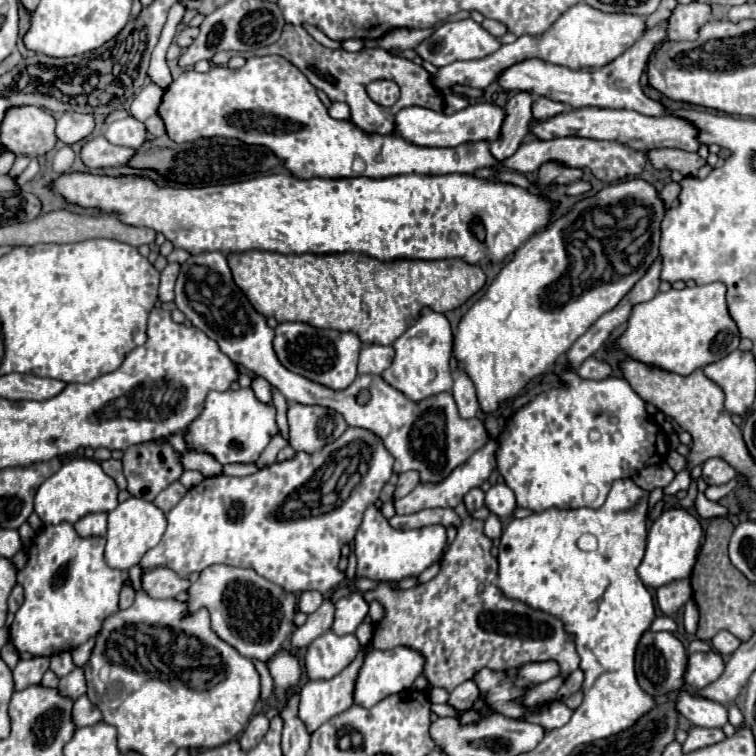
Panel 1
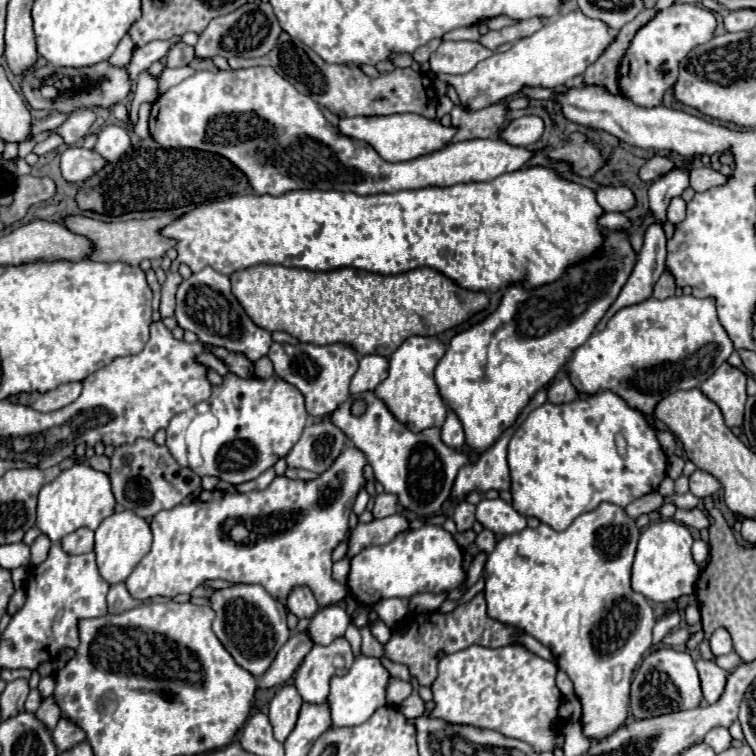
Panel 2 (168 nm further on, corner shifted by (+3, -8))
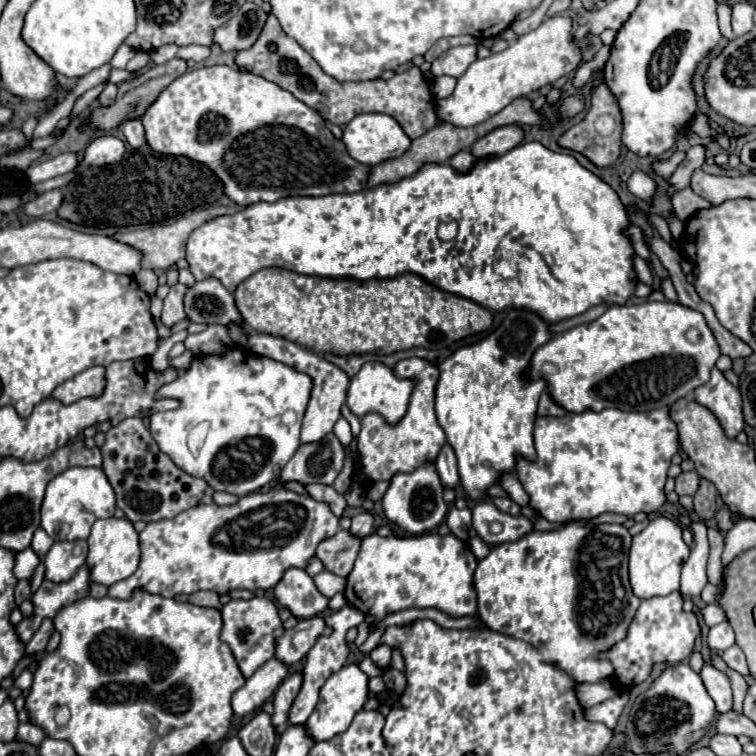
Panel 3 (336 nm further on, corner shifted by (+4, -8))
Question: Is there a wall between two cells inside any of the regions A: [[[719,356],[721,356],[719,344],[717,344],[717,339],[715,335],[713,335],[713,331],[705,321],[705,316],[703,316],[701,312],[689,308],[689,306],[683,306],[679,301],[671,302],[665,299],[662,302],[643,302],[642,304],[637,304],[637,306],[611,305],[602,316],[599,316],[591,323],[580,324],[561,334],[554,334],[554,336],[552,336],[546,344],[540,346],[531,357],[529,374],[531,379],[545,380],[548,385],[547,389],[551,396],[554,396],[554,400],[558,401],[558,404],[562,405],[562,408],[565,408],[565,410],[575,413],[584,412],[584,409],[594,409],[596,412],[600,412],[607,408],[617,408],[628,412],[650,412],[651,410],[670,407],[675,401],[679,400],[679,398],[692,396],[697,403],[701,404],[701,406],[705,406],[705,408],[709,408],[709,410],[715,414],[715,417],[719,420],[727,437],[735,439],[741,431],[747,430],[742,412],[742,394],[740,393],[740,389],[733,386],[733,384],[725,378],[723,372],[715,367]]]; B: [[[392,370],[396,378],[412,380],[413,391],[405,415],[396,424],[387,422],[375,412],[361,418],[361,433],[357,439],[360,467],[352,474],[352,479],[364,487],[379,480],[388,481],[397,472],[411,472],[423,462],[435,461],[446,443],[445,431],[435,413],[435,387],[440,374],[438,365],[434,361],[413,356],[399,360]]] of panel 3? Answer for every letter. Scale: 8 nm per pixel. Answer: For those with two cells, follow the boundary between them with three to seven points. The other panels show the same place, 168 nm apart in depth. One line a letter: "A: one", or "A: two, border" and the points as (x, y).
A: two, border (714, 366), (710, 370), (709, 378), (691, 395)
B: one

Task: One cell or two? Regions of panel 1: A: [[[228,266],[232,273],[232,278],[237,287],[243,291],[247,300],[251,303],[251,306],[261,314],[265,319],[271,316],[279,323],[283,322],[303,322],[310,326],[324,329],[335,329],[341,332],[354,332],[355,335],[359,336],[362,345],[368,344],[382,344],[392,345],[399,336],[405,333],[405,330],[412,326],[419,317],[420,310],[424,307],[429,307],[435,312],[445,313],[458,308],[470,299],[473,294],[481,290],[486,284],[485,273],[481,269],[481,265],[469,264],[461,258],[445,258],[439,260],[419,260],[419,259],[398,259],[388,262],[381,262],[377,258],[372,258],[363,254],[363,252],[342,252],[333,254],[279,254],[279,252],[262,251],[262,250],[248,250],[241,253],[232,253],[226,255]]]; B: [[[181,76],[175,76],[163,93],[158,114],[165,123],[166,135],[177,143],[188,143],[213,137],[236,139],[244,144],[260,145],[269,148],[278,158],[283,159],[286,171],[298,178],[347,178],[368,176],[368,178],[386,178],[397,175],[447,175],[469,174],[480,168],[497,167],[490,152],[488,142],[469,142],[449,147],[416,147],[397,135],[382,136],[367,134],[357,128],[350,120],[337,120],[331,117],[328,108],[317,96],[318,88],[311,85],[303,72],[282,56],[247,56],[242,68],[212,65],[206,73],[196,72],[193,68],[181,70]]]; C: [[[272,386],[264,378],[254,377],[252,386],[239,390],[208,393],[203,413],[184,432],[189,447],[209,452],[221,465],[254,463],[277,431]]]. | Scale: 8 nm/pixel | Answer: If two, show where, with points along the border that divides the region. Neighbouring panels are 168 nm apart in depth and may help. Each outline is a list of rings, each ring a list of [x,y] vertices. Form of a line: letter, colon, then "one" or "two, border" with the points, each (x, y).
A: one
B: one
C: two, border (250, 386), (258, 399), (271, 405)

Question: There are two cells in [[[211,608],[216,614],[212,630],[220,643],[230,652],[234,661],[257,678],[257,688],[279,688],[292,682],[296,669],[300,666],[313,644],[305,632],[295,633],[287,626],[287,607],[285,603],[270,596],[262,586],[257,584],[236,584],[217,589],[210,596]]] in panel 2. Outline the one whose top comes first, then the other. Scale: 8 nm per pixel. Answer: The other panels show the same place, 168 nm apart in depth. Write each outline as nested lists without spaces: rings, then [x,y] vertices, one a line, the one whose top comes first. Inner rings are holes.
[[[257,584],[222,587],[214,591],[209,599],[216,614],[212,623],[214,634],[238,665],[248,670],[254,678],[260,679],[292,635],[291,628],[287,626],[289,611],[285,603],[270,596]]]
[[[292,632],[268,670],[260,676],[260,679],[257,679],[257,688],[279,688],[281,685],[292,682],[296,669],[311,648],[313,644],[305,632]]]

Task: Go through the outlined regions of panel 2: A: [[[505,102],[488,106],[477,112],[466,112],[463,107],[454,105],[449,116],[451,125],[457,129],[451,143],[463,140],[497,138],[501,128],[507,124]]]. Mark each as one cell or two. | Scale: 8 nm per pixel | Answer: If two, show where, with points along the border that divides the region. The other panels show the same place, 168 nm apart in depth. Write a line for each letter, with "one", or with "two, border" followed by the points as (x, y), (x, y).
A: one

